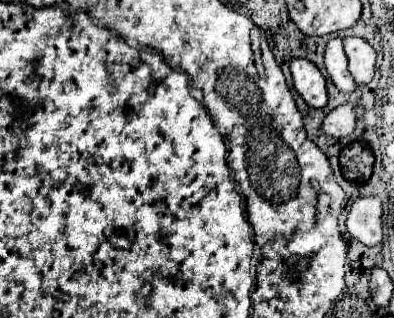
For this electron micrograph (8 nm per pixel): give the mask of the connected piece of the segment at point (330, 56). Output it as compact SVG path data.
M336 37L332 39L328 45L326 45L326 53L324 53L324 65L326 65L326 71L332 79L332 83L344 91L344 93L350 93L350 91L356 91L358 89L358 83L354 83L350 71L348 71L348 61L346 61L346 53L342 49L342 39Z

